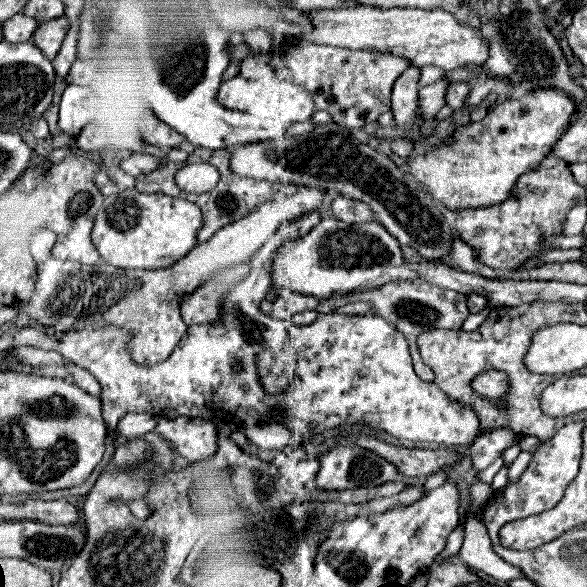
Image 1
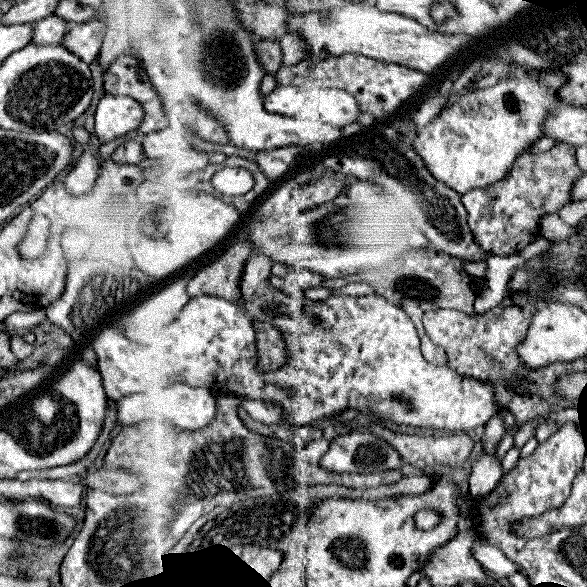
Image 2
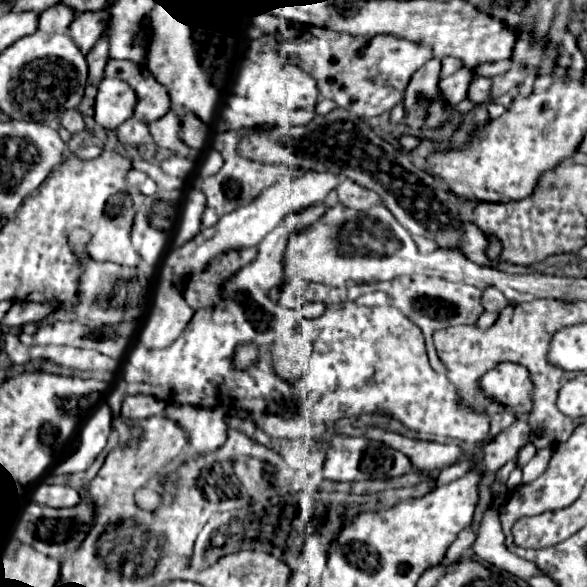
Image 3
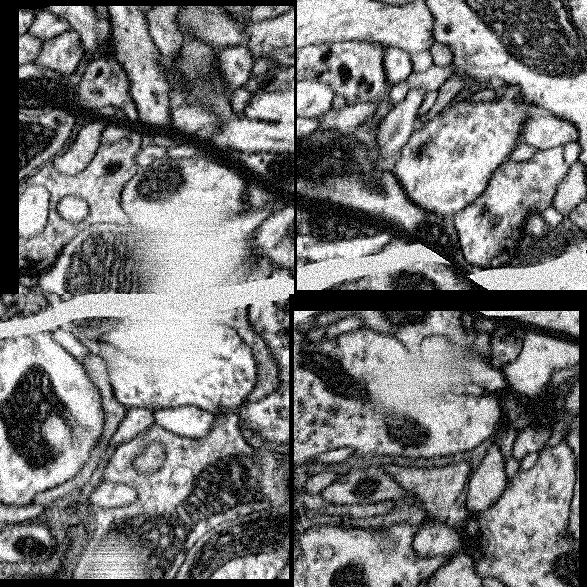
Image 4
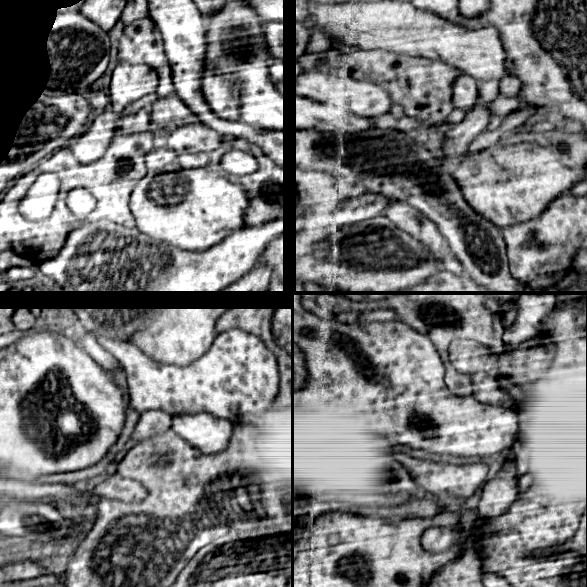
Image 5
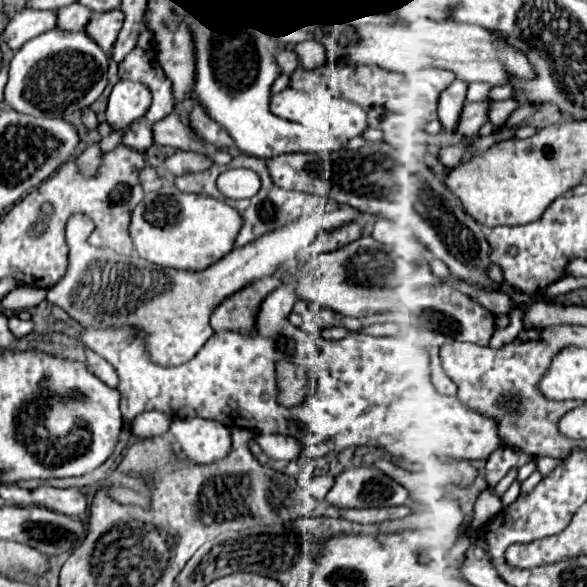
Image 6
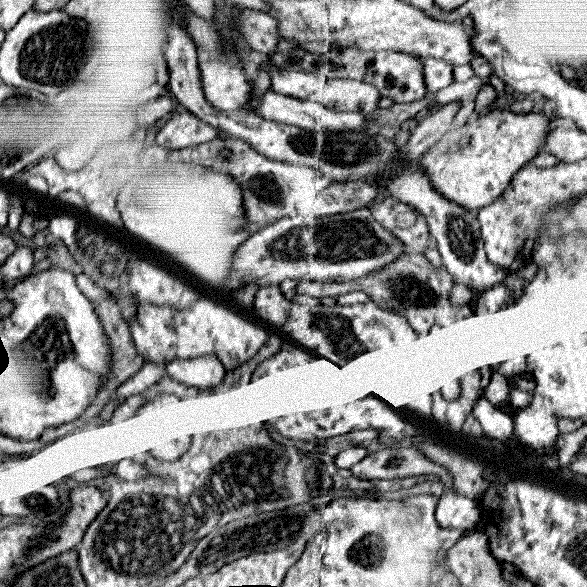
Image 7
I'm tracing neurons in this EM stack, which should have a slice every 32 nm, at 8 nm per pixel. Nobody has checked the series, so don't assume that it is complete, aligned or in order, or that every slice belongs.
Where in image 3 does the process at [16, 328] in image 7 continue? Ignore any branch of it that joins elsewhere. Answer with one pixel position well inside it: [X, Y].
[50, 433]

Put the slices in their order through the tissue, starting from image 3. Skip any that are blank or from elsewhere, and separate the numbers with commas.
3, 1, 6, 2, 5, 4, 7

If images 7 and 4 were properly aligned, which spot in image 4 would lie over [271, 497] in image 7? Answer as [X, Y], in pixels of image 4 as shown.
[254, 500]

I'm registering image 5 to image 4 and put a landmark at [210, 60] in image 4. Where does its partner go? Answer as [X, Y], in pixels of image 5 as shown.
[250, 29]

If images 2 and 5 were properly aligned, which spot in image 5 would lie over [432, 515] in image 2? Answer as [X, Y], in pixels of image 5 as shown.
[440, 536]

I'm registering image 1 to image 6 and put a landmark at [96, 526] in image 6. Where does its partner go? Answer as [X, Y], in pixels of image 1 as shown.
[89, 534]

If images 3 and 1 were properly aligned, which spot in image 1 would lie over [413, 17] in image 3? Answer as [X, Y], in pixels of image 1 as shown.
[396, 25]

